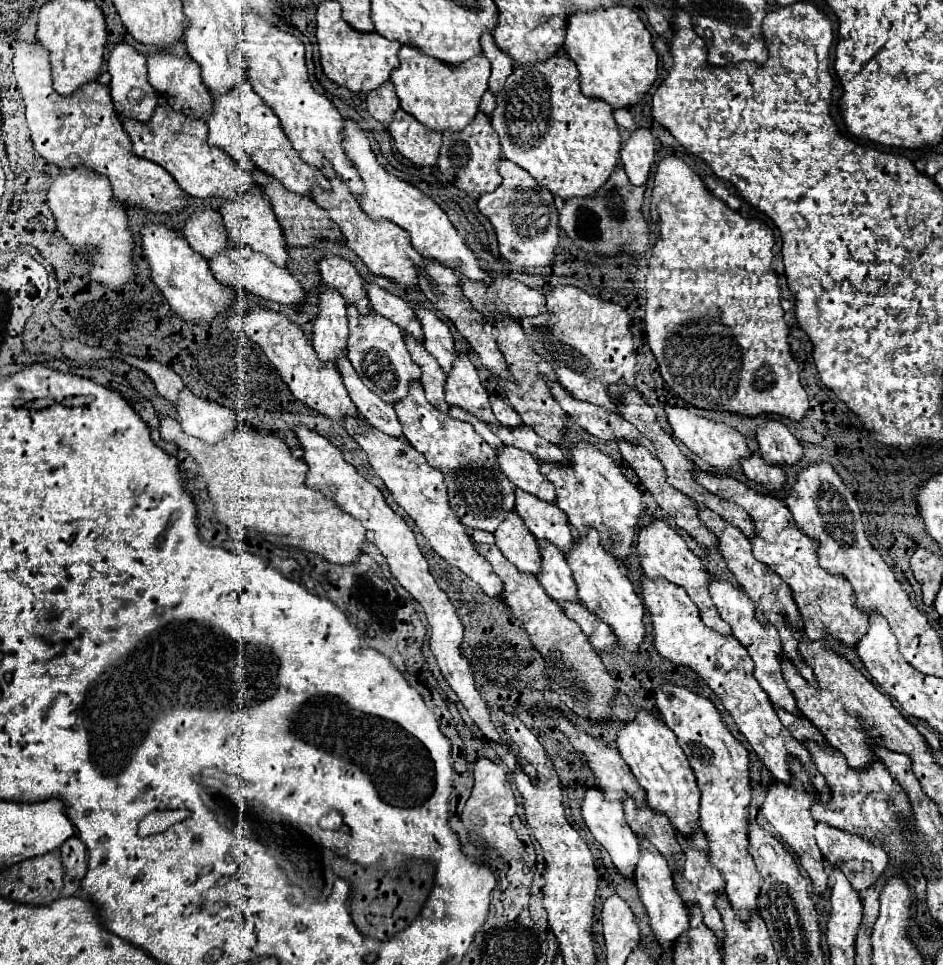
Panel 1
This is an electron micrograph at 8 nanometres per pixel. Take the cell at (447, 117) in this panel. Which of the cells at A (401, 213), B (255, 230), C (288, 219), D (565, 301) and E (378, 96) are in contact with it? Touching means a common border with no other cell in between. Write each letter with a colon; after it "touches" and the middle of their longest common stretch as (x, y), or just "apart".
A: apart
B: apart
C: apart
D: apart
E: touches (395, 92)

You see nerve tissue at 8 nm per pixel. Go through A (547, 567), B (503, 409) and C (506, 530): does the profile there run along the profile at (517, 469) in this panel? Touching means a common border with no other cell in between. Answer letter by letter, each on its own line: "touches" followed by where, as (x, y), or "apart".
A: apart
B: apart
C: apart

